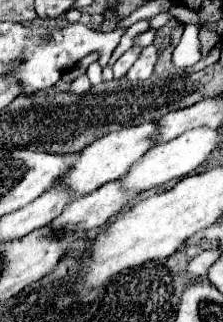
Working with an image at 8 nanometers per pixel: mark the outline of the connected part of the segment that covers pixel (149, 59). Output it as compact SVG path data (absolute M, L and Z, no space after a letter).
M149 45L143 49L141 57L135 61L135 65L129 69L127 73L127 79L149 79L153 69L155 69L155 63L157 63L157 47L155 45Z

